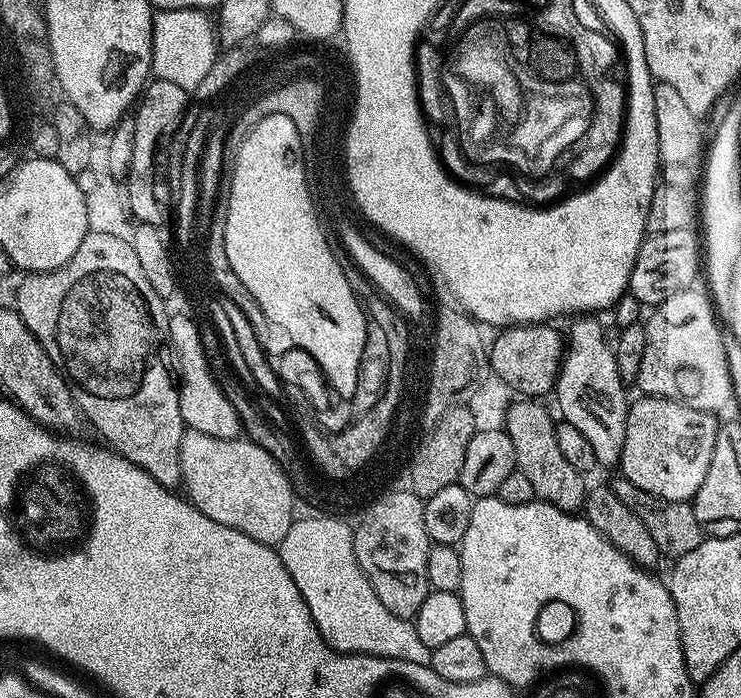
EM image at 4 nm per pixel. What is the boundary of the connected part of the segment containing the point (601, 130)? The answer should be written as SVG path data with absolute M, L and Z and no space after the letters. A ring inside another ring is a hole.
M542 6L537 7L534 12L536 22L542 22L548 30L560 30L568 28L574 42L578 44L578 58L582 62L582 70L586 72L590 94L596 94L598 100L598 114L592 124L592 130L588 132L588 138L584 140L584 146L578 148L578 154L574 158L572 174L574 178L593 178L597 182L602 169L615 157L618 149L624 141L626 122L624 114L628 103L628 91L632 82L632 68L624 65L628 51L620 40L602 40L596 36L586 24L578 18L578 14L568 16L568 8L560 8L560 16L544 16ZM601 167L601 168L600 168Z

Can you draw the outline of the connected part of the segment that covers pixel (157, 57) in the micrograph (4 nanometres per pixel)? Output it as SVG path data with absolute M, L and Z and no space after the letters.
M196 8L155 13L152 23L152 71L157 79L177 83L189 92L194 92L204 80L218 57L218 38L213 21L211 24L207 16L203 9Z

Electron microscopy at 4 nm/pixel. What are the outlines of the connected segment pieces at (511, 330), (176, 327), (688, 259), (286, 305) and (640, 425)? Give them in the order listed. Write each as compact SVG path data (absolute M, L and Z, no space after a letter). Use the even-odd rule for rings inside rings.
M548 322L539 324L513 324L497 331L490 349L492 375L498 377L513 393L524 398L544 398L556 387L556 375L560 372L560 363L564 360L566 340L560 332Z
M169 315L168 338L171 347L176 347L176 356L180 359L178 368L178 387L180 390L180 409L185 425L198 434L210 434L210 438L226 438L235 440L241 435L242 429L234 406L223 394L211 376L208 358L200 341L200 325L188 316Z
M686 228L654 232L641 244L628 283L628 292L638 298L641 306L659 306L670 294L685 292L697 283L696 271L702 268L702 244L694 233Z
M280 113L256 121L234 162L234 182L226 214L224 259L230 262L234 274L242 278L246 290L258 298L258 306L262 306L269 325L277 324L295 347L309 353L324 372L333 393L351 398L354 386L358 386L370 320L330 252L328 232L320 225L318 217L312 193L307 190L302 142L296 125L290 117Z
M641 395L639 399L628 406L619 475L634 482L638 490L646 490L646 494L691 501L702 486L702 478L706 478L706 470L710 470L714 438L720 429L717 417L670 398Z

